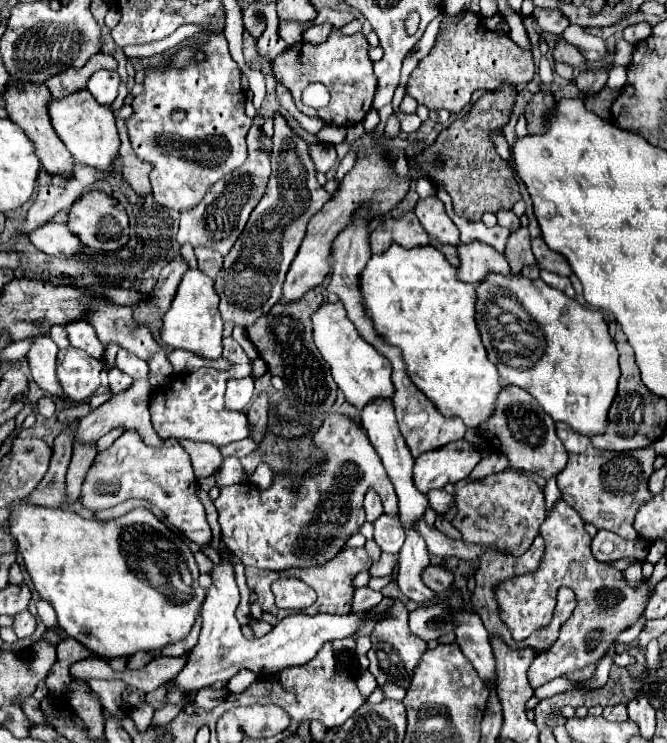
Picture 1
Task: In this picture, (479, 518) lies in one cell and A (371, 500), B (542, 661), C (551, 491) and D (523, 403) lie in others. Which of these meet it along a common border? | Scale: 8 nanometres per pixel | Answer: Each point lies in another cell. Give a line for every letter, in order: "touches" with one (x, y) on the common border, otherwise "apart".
A: apart
B: touches (542, 522)
C: touches (544, 500)
D: touches (519, 470)

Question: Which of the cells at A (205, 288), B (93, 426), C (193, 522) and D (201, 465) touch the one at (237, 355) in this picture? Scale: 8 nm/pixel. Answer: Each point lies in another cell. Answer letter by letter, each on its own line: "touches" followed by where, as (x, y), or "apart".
A: touches (222, 347)
B: touches (152, 424)
C: touches (172, 438)
D: touches (200, 442)

